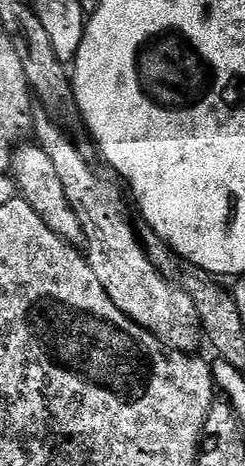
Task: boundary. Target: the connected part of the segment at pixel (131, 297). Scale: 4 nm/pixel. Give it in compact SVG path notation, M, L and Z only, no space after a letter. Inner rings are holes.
M38 118L33 124L32 134L37 146L43 148L55 164L59 178L63 181L63 193L67 193L67 201L71 201L71 209L75 209L79 225L83 225L83 251L91 269L95 269L95 277L99 277L99 285L103 285L107 297L111 297L114 305L128 319L147 329L170 352L196 352L197 342L202 342L203 332L195 301L191 301L183 289L171 285L171 281L167 281L163 273L151 265L143 245L137 239L135 219L129 216L122 184L116 178L113 180L100 175L85 160L84 153L65 136L66 128L56 118L48 118Z

